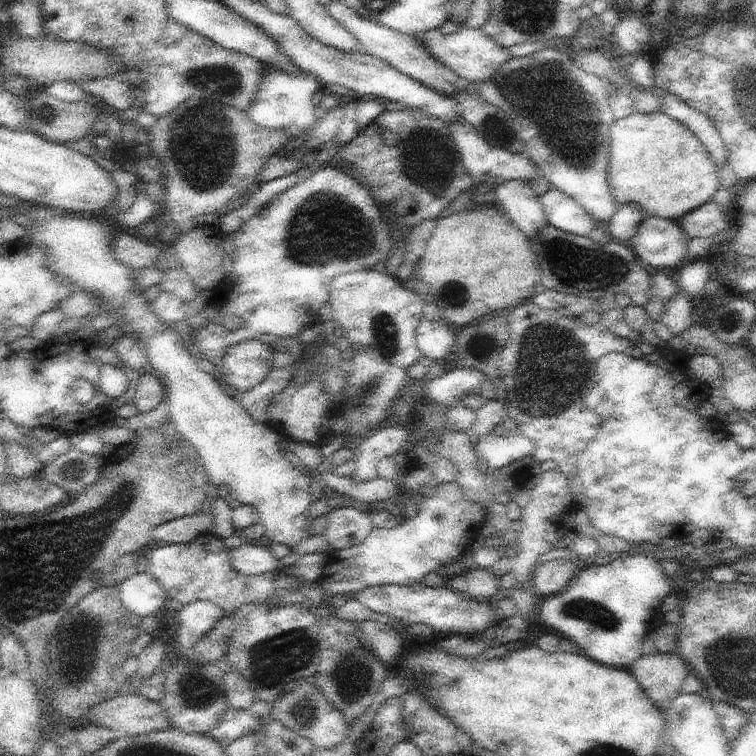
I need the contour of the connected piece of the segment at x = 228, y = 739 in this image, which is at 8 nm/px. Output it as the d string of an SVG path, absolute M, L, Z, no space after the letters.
M230 707L222 717L220 724L209 734L221 743L221 748L227 748L238 738L262 726L262 718L256 714Z

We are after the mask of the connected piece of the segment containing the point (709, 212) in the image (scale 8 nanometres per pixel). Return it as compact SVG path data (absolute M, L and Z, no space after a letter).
M709 200L705 205L686 214L685 217L679 218L677 222L686 236L689 236L689 240L709 236L717 238L723 234L729 236L735 228L735 220L722 214L721 211L724 211L721 206Z

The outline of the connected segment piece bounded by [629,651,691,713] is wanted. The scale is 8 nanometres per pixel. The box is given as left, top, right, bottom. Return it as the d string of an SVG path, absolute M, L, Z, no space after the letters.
M679 651L642 655L629 670L646 696L663 713L682 692L684 679L691 673Z

